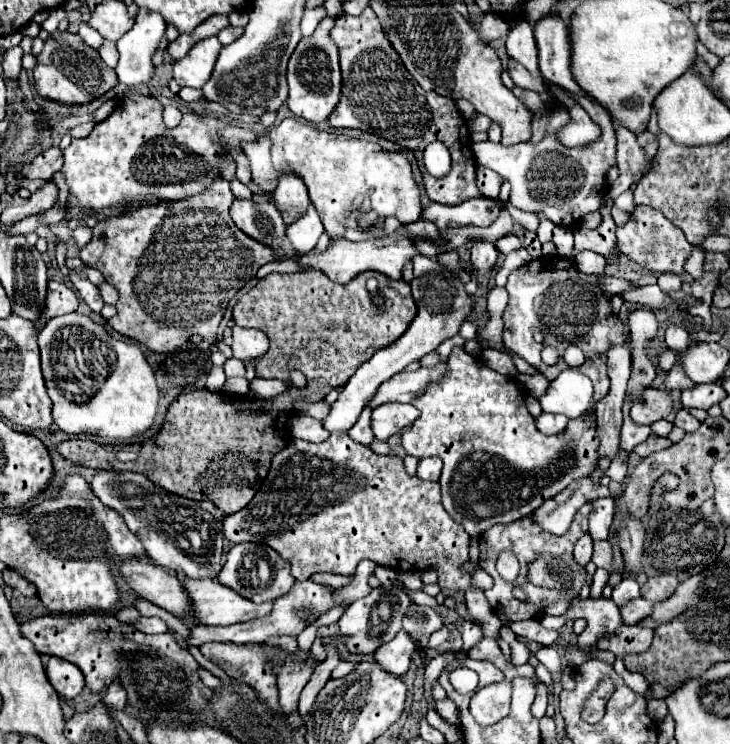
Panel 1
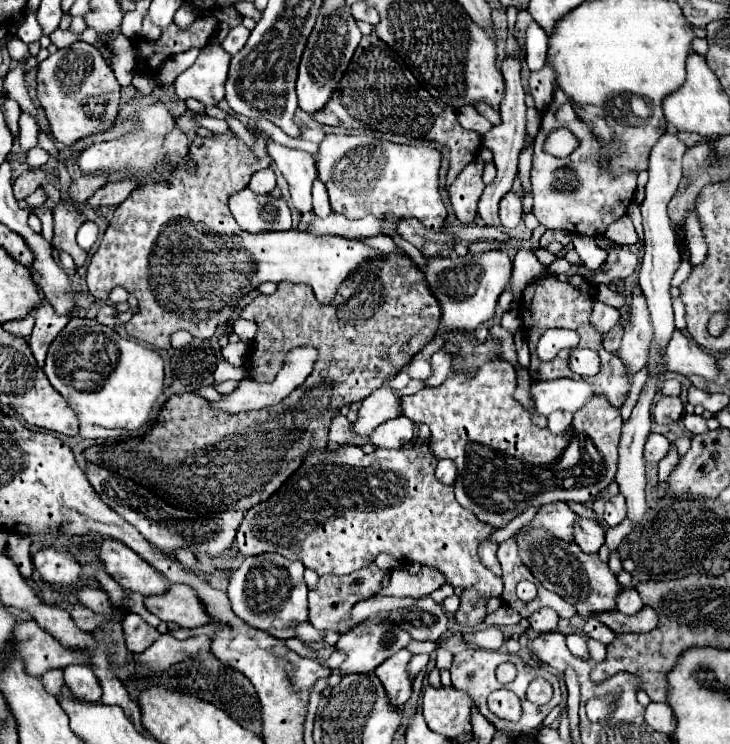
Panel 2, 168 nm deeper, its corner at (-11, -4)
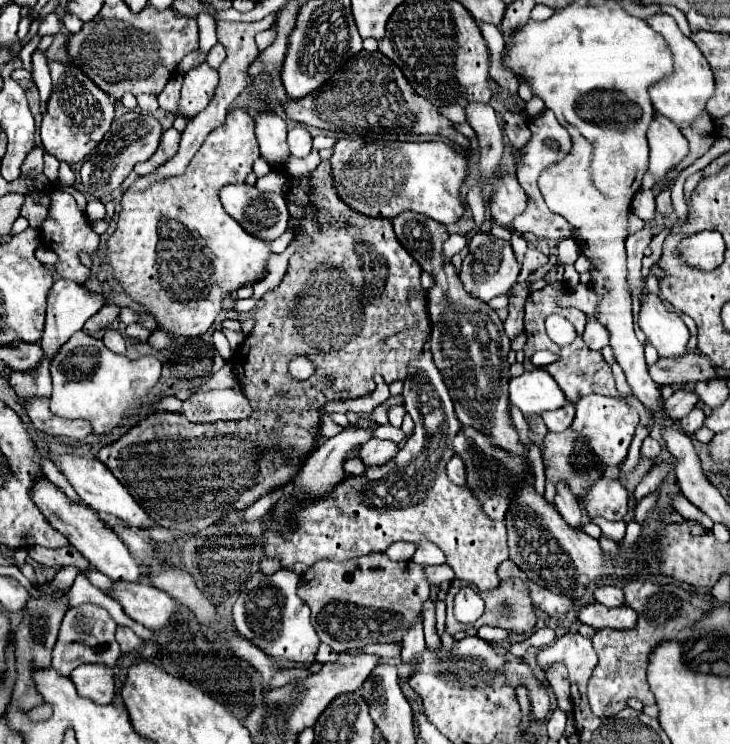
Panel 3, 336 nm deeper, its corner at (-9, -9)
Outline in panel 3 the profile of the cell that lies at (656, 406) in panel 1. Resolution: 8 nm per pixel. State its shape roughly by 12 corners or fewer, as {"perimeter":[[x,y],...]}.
{"perimeter":[[677,389],[663,411],[677,423],[695,407],[693,391]]}

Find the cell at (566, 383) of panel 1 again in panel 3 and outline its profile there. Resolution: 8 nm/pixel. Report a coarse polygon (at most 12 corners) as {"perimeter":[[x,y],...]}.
{"perimeter":[[545,369],[509,381],[509,399],[523,415],[567,405]]}

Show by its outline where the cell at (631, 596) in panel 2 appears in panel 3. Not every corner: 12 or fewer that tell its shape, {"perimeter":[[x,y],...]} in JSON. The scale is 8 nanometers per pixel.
{"perimeter":[[599,587],[595,599],[605,607],[625,605],[623,589]]}

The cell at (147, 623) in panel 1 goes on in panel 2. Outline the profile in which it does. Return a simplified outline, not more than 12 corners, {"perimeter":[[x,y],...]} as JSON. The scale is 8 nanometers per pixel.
{"perimeter":[[125,616],[121,628],[133,654],[145,652],[161,636],[141,616]]}

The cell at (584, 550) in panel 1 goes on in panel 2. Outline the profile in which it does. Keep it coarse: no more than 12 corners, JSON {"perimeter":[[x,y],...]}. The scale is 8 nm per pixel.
{"perimeter":[[595,520],[575,522],[575,542],[587,554],[605,542],[605,530]]}

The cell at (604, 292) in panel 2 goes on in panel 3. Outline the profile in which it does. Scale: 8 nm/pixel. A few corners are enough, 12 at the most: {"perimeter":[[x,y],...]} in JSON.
{"perimeter":[[579,283],[559,301],[581,309],[595,319],[599,297],[589,285]]}

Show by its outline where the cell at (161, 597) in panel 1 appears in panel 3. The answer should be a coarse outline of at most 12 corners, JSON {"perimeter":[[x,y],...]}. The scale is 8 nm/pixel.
{"perimeter":[[51,481],[33,503],[91,567],[111,581],[141,573],[99,515]]}

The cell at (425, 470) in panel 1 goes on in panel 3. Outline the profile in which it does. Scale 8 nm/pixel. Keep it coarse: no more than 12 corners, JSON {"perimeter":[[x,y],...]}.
{"perimeter":[[459,457],[447,463],[447,477],[455,485],[465,485],[465,467]]}

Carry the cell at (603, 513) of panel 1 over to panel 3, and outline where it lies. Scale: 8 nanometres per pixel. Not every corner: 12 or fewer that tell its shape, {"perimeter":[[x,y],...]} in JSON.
{"perimeter":[[601,477],[583,501],[591,517],[621,521],[629,511],[623,483]]}

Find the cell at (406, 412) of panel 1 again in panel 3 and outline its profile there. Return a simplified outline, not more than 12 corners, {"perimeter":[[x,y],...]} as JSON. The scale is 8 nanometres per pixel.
{"perimeter":[[371,437],[361,445],[365,465],[383,465],[399,451],[389,439]]}

